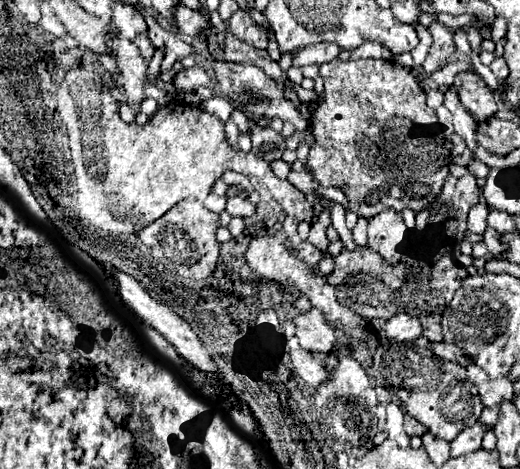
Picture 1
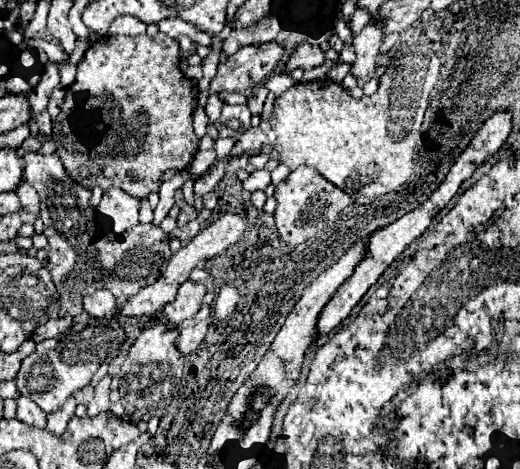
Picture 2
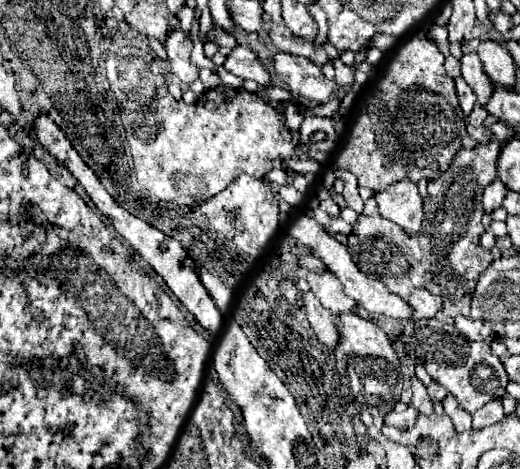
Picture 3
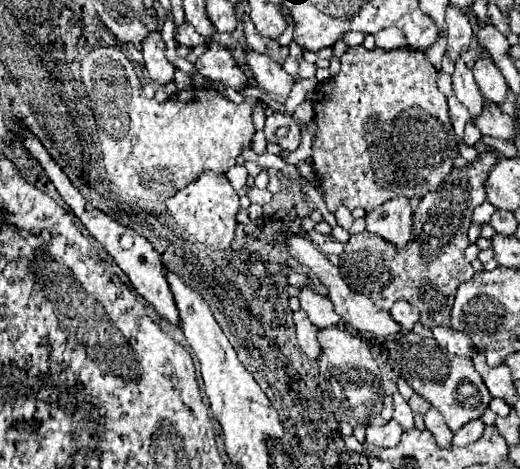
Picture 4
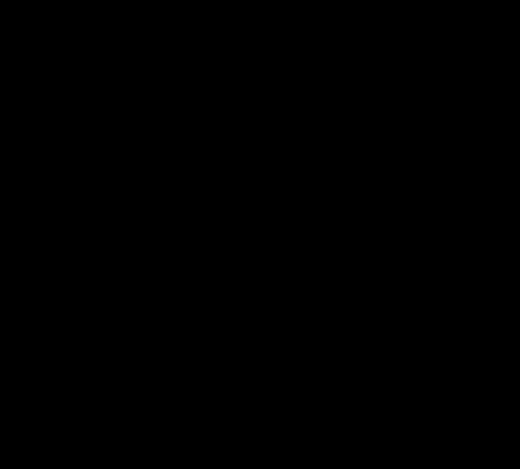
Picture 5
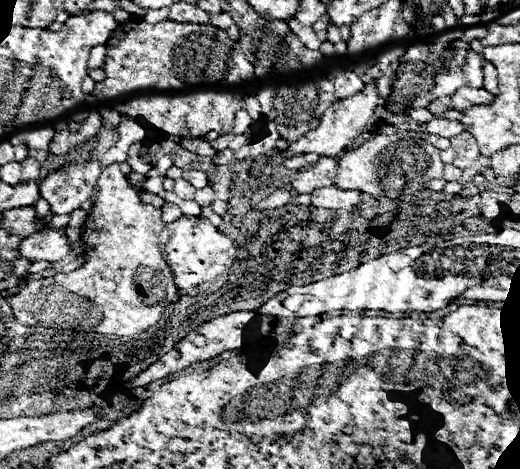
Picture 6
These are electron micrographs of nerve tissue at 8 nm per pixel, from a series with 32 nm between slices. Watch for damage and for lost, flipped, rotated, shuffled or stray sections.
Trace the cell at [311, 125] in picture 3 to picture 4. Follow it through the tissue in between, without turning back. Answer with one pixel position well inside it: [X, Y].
[280, 129]

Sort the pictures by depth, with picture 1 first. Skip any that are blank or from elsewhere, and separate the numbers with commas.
1, 2, 3, 4, 6

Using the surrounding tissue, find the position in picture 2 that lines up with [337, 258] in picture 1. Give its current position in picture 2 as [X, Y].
[165, 234]

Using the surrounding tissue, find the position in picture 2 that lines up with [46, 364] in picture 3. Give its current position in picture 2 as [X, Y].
[492, 364]

